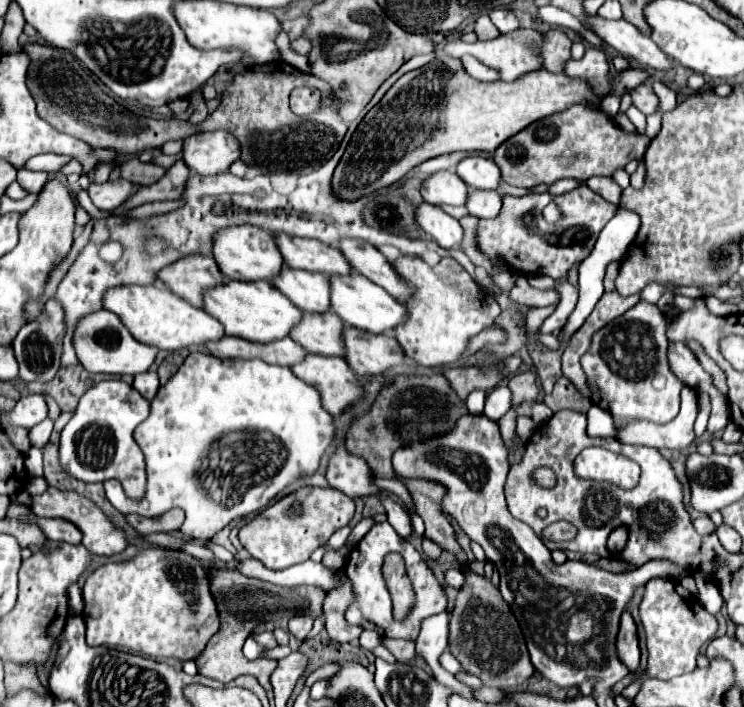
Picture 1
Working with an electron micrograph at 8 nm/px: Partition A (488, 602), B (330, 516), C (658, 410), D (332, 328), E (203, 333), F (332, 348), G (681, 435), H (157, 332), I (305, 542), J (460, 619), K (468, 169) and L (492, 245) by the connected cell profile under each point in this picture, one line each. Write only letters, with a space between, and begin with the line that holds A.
A J
B I
C
D F
E H
G
K
L

